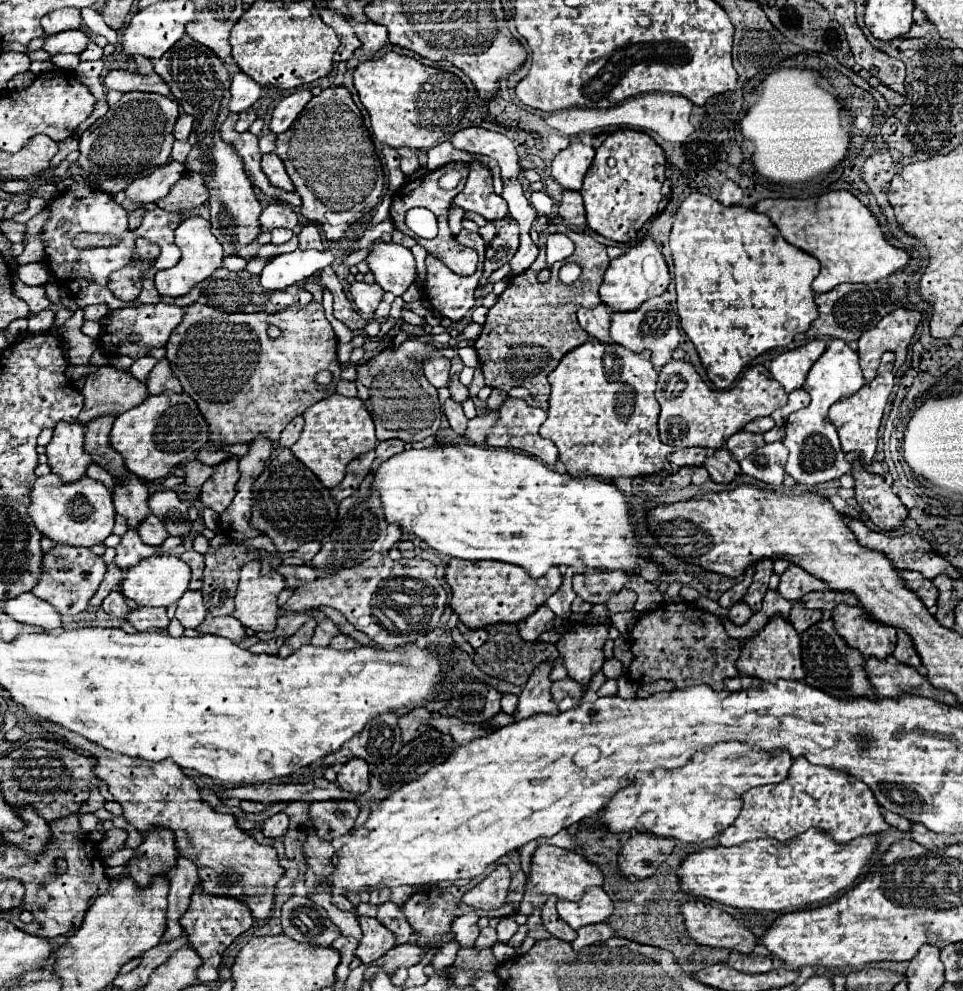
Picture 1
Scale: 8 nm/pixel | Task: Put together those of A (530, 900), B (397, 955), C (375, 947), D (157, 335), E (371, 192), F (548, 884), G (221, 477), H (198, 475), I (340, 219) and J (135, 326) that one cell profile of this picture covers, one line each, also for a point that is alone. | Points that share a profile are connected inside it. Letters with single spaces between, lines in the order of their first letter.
A F
B
C
D J
E I
G
H

